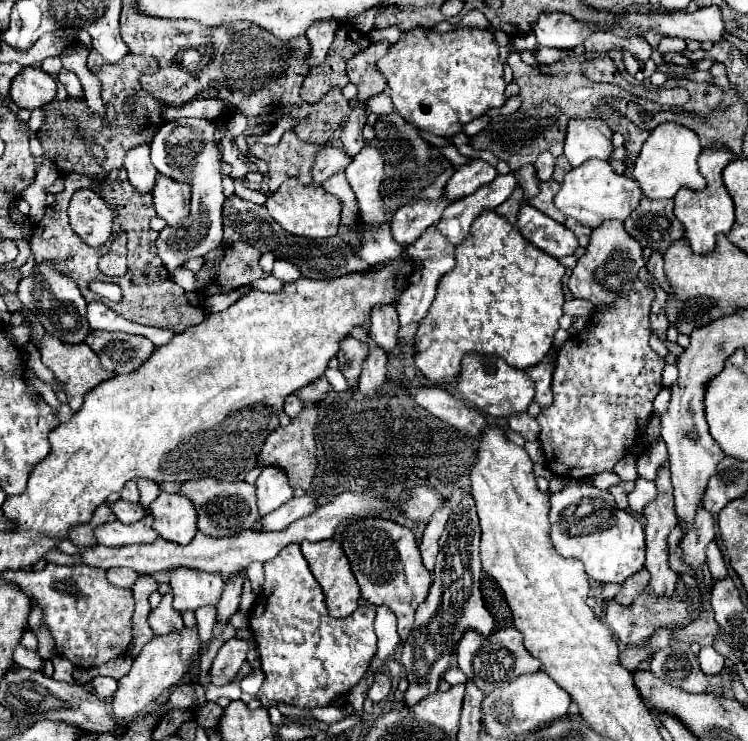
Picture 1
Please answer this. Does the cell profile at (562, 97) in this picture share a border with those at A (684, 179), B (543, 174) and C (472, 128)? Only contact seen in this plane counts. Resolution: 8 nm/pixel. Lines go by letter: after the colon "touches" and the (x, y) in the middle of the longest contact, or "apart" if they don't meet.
A: touches (640, 149)
B: touches (544, 151)
C: touches (481, 130)

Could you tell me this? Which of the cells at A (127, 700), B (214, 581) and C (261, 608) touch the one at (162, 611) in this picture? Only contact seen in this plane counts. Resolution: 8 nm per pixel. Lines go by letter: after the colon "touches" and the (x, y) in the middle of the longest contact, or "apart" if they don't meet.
A: touches (170, 631)
B: touches (173, 604)
C: apart

